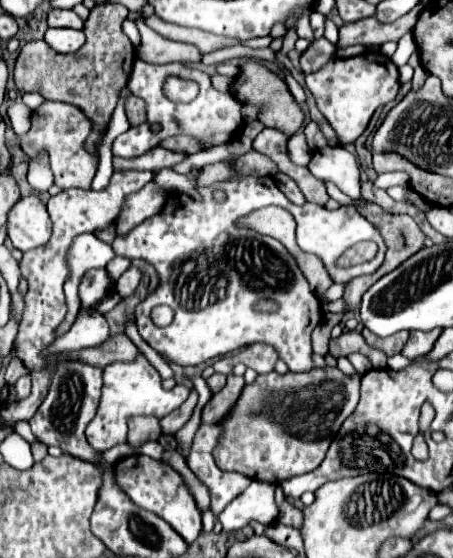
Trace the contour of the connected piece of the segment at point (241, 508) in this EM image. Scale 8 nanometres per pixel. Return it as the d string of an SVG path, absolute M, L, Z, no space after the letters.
M252 480L247 490L233 500L233 506L227 506L219 514L217 520L223 524L223 530L225 532L239 530L247 526L249 520L257 520L265 526L277 522L279 510L273 492L275 492L273 484Z

